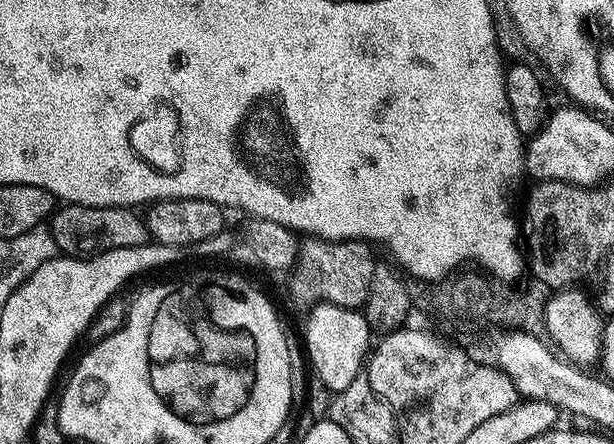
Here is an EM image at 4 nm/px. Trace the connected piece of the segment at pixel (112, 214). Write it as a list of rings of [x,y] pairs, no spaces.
[[[65,204],[54,209],[47,222],[58,251],[62,255],[92,256],[103,250],[135,248],[150,241],[149,229],[144,217],[136,209],[127,206],[79,206]]]

